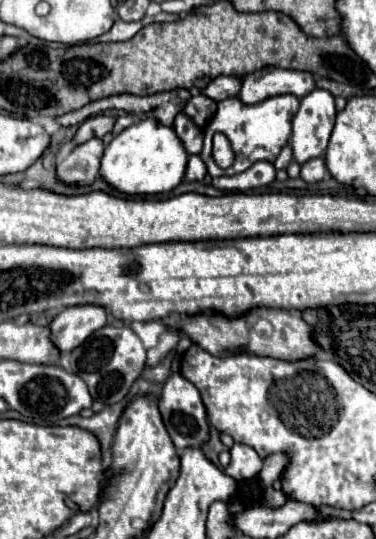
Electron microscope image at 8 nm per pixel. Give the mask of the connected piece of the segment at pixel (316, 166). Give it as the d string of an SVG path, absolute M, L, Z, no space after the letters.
M314 158L314 160L308 160L306 164L302 164L302 172L300 172L300 178L304 182L320 182L326 174L326 164L324 164L324 158Z

